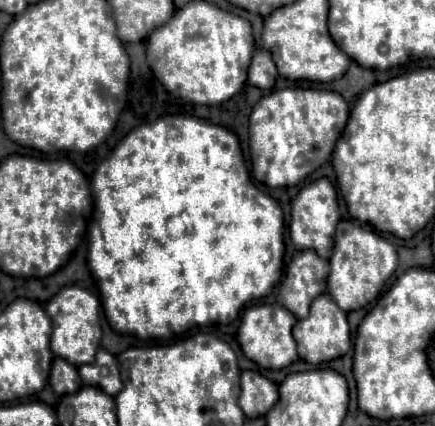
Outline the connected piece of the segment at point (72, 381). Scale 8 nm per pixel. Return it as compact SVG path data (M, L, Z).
M63 358L53 360L49 382L51 382L51 388L55 390L55 394L59 394L59 396L77 392L81 388L77 368L73 364L67 364L67 360L63 360Z

